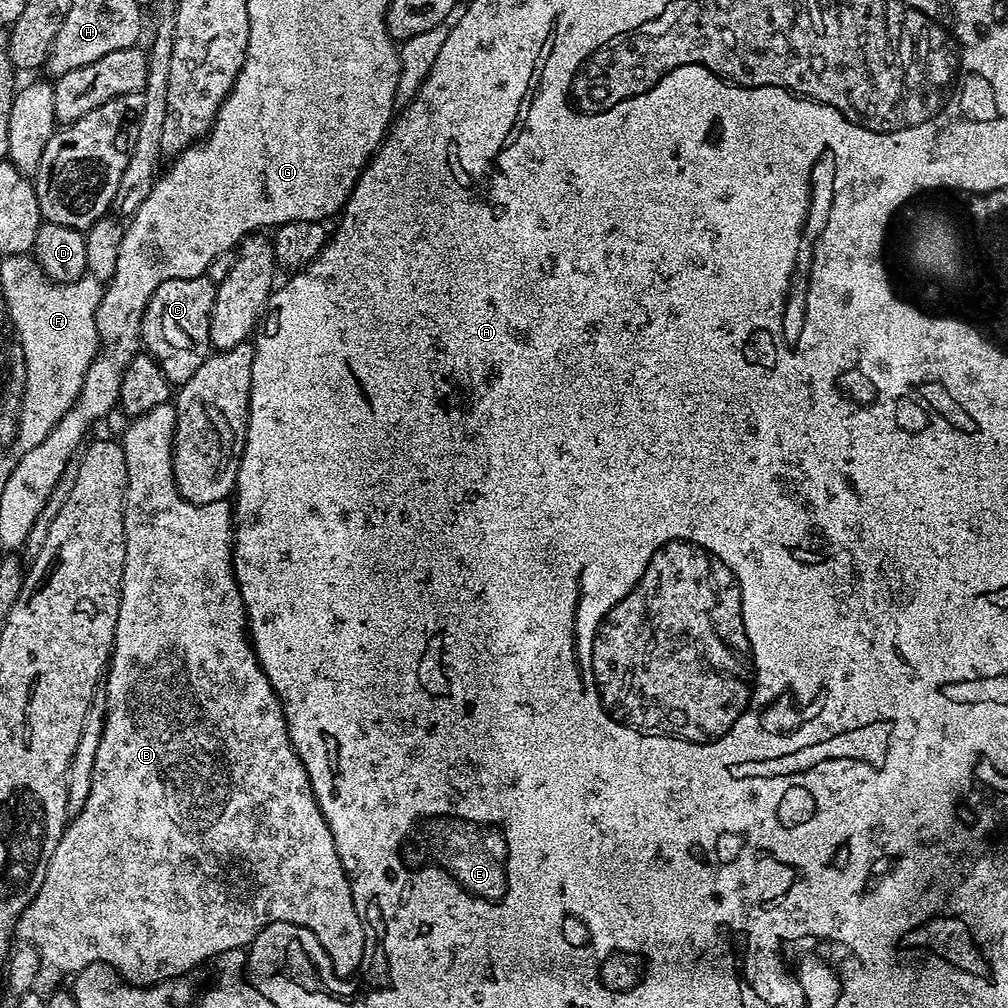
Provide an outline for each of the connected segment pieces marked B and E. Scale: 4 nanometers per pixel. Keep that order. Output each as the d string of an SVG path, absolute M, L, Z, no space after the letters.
M175 403L159 404L154 406L154 410L146 410L146 414L135 417L132 424L122 435L124 453L126 454L126 494L124 495L124 537L126 538L126 562L124 563L124 573L120 583L120 605L118 606L118 626L116 627L116 637L112 647L112 659L108 661L106 669L106 691L108 694L108 713L105 716L105 726L102 730L101 741L98 745L98 752L95 755L93 778L91 779L90 796L86 800L82 812L77 816L71 817L67 828L64 829L62 838L50 858L50 866L46 866L46 878L38 890L38 894L28 903L24 913L20 915L20 920L16 924L16 936L23 943L30 944L36 948L41 961L50 966L56 966L61 974L75 974L82 971L91 964L108 964L116 969L124 980L129 984L137 986L151 986L160 984L164 980L175 980L189 975L191 968L199 966L203 960L208 962L215 961L217 956L221 956L226 950L235 948L247 949L255 936L266 926L276 922L294 923L296 926L305 927L306 930L313 932L315 938L321 942L330 956L330 962L333 963L334 970L341 977L352 978L360 968L360 963L364 960L364 931L366 925L361 917L360 911L354 906L354 898L350 894L350 882L344 873L342 862L338 858L338 850L334 846L334 834L330 834L330 826L326 826L326 818L314 798L314 790L310 786L310 778L306 774L306 766L298 758L294 746L290 742L290 734L286 726L284 711L280 705L278 694L274 686L270 686L270 678L262 670L258 662L256 652L252 648L252 641L248 631L248 615L242 602L242 594L236 586L236 576L232 573L232 541L234 539L234 508L228 500L219 500L209 504L195 504L182 494L178 494L178 486L174 482L174 470L172 469L172 443L176 433L176 406Z
M423 812L413 818L404 836L400 836L396 860L400 860L400 869L405 874L434 874L437 881L445 880L455 895L480 900L488 908L504 908L512 892L512 844L508 844L508 832L500 820L476 820L476 816L464 816L460 812Z

